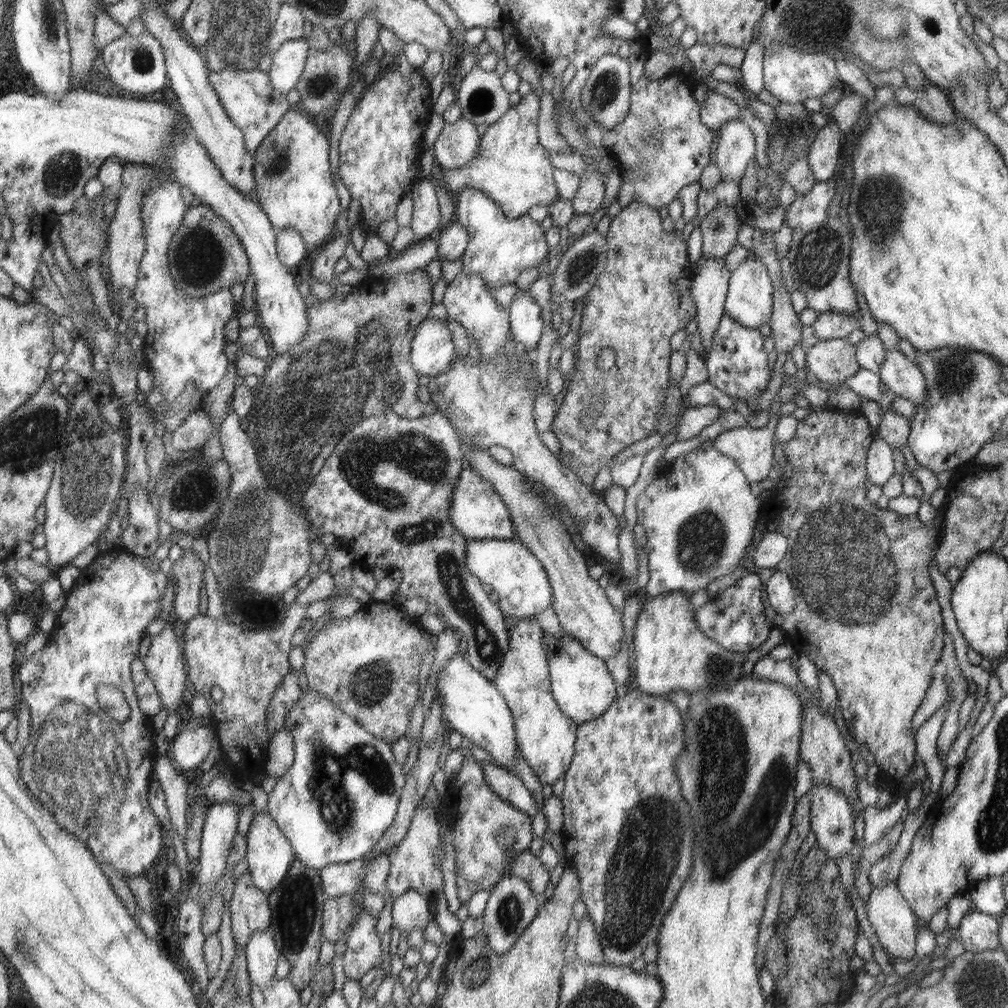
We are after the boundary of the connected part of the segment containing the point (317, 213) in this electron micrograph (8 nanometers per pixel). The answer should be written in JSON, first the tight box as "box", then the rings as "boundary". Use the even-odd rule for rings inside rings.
{"box":[253,107,340,252],"boundary":[[[292,107],[282,117],[276,129],[266,137],[253,154],[254,180],[258,190],[258,202],[264,207],[265,213],[276,228],[298,230],[305,239],[306,246],[310,246],[312,252],[322,250],[322,244],[332,236],[334,232],[334,220],[340,212],[340,198],[336,194],[332,172],[330,172],[330,160],[328,160],[328,138],[326,134],[304,114],[294,112]]]}

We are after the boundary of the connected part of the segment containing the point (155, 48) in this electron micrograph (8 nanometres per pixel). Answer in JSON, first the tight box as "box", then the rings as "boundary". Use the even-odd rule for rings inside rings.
{"box":[102,32,169,94],"boundary":[[[127,32],[103,48],[102,58],[110,78],[123,94],[152,94],[169,84],[162,45],[148,32],[140,36],[130,36]]]}

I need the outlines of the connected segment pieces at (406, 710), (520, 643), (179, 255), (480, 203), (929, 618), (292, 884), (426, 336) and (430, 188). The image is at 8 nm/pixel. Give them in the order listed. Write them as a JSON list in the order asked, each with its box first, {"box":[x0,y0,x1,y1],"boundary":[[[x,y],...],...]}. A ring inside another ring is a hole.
[{"box":[302,601,434,744],"boundary":[[[370,601],[363,605],[363,608],[358,613],[354,614],[351,618],[336,618],[332,619],[325,624],[322,629],[308,640],[308,644],[304,644],[305,663],[302,668],[306,681],[308,682],[309,690],[316,690],[318,694],[325,695],[326,698],[330,698],[338,707],[341,708],[348,716],[351,716],[360,726],[363,726],[370,734],[377,736],[380,739],[385,739],[390,744],[401,740],[402,737],[407,736],[406,730],[408,730],[408,716],[412,712],[412,706],[416,702],[416,696],[418,696],[418,685],[420,682],[420,661],[422,661],[422,655],[426,655],[426,651],[432,644],[432,638],[434,634],[426,632],[426,626],[422,625],[420,618],[411,618],[410,614],[406,613],[402,604],[394,606],[392,602],[376,602]]]},{"box":[492,617,579,785],"boundary":[[[527,617],[512,621],[509,624],[509,632],[511,635],[509,652],[506,652],[498,676],[494,677],[492,681],[497,685],[501,694],[505,696],[510,710],[513,711],[516,720],[517,742],[524,760],[528,762],[534,776],[543,785],[553,785],[558,778],[562,778],[566,774],[570,766],[570,760],[574,756],[576,733],[579,725],[561,710],[557,699],[553,697],[549,657],[548,651],[545,649],[545,631],[538,620]]]},{"box":[169,203,252,298],"boundary":[[[194,203],[190,207],[185,224],[174,236],[170,244],[169,266],[177,286],[194,298],[213,295],[216,290],[231,287],[238,282],[245,283],[252,269],[248,252],[237,232],[217,211],[201,203]]]},{"box":[454,188,548,289],"boundary":[[[474,188],[460,190],[455,197],[454,222],[461,223],[469,231],[470,242],[462,257],[463,272],[478,274],[486,282],[487,289],[516,282],[528,268],[538,268],[548,254],[548,244],[540,224],[530,220],[530,215],[508,220],[499,203],[488,194]]]},{"box":[706,405,946,790],"boundary":[[[811,405],[809,409],[810,413],[798,422],[794,438],[790,442],[782,443],[786,459],[793,467],[793,474],[786,480],[784,490],[777,491],[766,500],[764,510],[762,510],[762,518],[758,518],[756,528],[754,528],[754,540],[746,548],[746,556],[740,560],[740,566],[733,573],[726,574],[725,577],[718,577],[710,582],[706,589],[709,598],[714,599],[747,574],[757,574],[763,582],[768,580],[772,573],[778,571],[788,574],[790,582],[794,585],[796,607],[791,613],[782,615],[776,614],[774,610],[766,610],[766,612],[764,611],[766,618],[772,626],[781,628],[786,633],[787,642],[791,643],[794,651],[808,655],[814,661],[818,670],[825,671],[832,678],[837,690],[838,704],[840,702],[840,710],[842,710],[849,734],[853,736],[860,748],[868,748],[870,753],[875,754],[875,762],[878,763],[880,770],[886,769],[890,773],[890,788],[898,790],[900,782],[906,778],[906,774],[912,768],[914,758],[916,758],[912,754],[912,740],[915,737],[914,732],[912,732],[912,716],[920,708],[920,704],[926,696],[926,690],[932,682],[932,668],[942,656],[944,636],[946,636],[946,606],[942,606],[942,602],[938,602],[938,582],[934,582],[934,574],[930,574],[930,566],[934,566],[934,556],[937,553],[938,546],[942,544],[943,508],[936,509],[937,515],[934,520],[937,520],[938,524],[930,526],[926,522],[922,522],[918,516],[905,517],[898,514],[897,511],[891,511],[888,508],[882,509],[874,502],[870,502],[871,484],[868,480],[868,472],[866,472],[866,462],[868,449],[876,435],[873,434],[872,427],[870,427],[866,417],[862,413],[848,414],[841,411],[827,411],[825,408],[813,408]],[[769,532],[784,534],[789,540],[789,548],[783,562],[778,563],[776,568],[762,570],[760,567],[754,566],[752,555],[754,555],[761,538]]]},{"box":[269,859,324,990],"boundary":[[[297,859],[290,866],[289,874],[269,895],[269,906],[272,908],[272,924],[269,929],[273,933],[278,951],[288,959],[291,965],[288,978],[298,990],[303,990],[312,980],[313,971],[319,964],[319,951],[322,937],[322,915],[324,895],[319,871],[305,866]]]},{"box":[412,318,455,377],"boundary":[[[426,318],[412,343],[412,364],[418,375],[434,377],[448,373],[455,358],[448,323],[443,319]]]},{"box":[411,179,441,241],"boundary":[[[428,179],[418,182],[412,193],[413,213],[411,227],[414,231],[414,241],[426,240],[429,235],[441,226],[441,212],[438,208],[438,200],[434,196],[434,185]]]}]

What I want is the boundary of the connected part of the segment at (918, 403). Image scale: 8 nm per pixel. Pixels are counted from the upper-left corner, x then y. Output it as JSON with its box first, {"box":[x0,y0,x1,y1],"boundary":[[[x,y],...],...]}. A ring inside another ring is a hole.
{"box":[878,347,927,407],"boundary":[[[898,347],[887,352],[878,374],[888,392],[914,403],[916,407],[922,407],[927,402],[924,375],[917,364],[908,360]]]}

